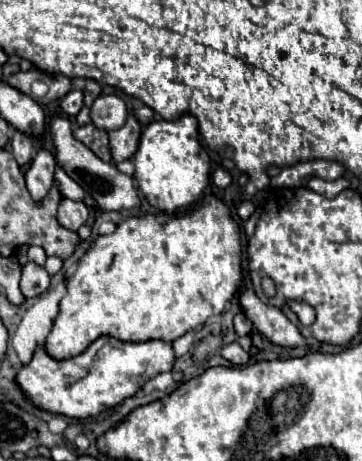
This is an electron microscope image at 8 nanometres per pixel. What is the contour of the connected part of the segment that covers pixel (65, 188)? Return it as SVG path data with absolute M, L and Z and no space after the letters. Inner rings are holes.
M56 168L54 180L58 182L60 194L62 194L64 198L70 198L70 200L82 200L82 198L84 198L84 190L64 172L64 168Z

